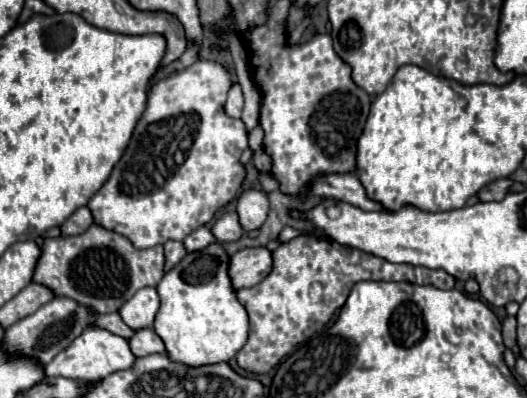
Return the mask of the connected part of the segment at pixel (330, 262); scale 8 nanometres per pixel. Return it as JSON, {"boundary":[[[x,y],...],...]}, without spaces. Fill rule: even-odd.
{"boundary":[[[300,236],[280,244],[272,252],[272,258],[274,268],[268,278],[264,278],[264,282],[238,290],[238,300],[244,304],[250,316],[250,334],[236,360],[240,368],[254,374],[272,370],[300,342],[306,342],[314,332],[324,328],[332,320],[334,312],[344,306],[348,290],[356,282],[372,278],[386,282],[412,282],[430,284],[436,288],[454,288],[454,278],[444,270],[412,264],[392,264],[384,258],[342,246],[334,240],[316,240],[312,236]]]}

